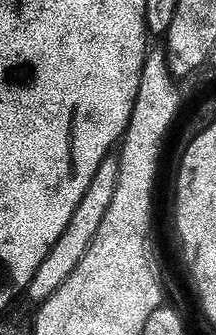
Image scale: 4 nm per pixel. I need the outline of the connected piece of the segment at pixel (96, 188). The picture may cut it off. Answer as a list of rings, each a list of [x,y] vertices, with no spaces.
[[[109,155],[101,159],[101,167],[93,171],[93,179],[89,179],[89,187],[85,187],[85,195],[81,195],[81,203],[77,203],[77,208],[73,210],[73,215],[69,215],[69,223],[65,223],[65,231],[57,235],[57,243],[49,247],[49,255],[41,259],[37,271],[33,271],[33,279],[29,279],[25,290],[25,297],[34,303],[41,303],[73,275],[73,267],[81,263],[85,251],[89,251],[89,243],[93,243],[93,235],[97,235],[97,227],[101,227],[101,218],[105,216],[105,210],[113,200],[113,190],[117,187],[117,167],[119,166],[118,156]]]

